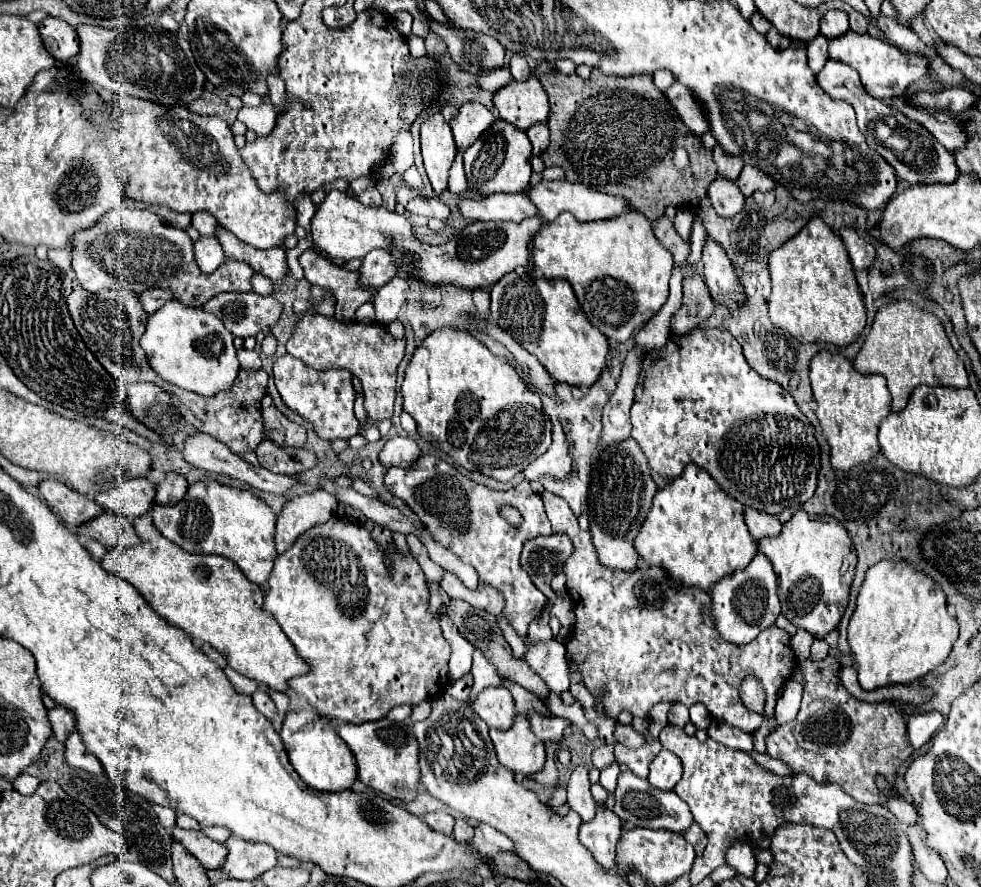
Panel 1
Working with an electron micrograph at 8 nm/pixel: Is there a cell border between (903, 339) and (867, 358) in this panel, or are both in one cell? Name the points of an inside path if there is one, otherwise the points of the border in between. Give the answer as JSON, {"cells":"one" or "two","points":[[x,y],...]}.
{"cells":"one","points":[[885,351]]}

